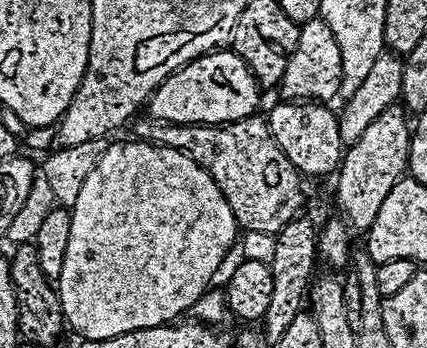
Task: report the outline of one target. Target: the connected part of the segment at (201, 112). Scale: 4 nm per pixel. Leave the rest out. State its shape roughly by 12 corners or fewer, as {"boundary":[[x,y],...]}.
{"boundary":[[232,49],[209,51],[150,94],[165,123],[249,119],[260,84]]}

